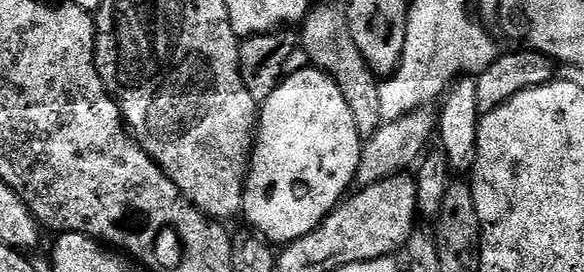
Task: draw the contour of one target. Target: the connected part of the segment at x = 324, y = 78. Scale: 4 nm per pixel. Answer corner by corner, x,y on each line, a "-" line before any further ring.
309,67
290,73
281,81
279,87
262,102
258,109
258,128
256,130
256,144
252,147
252,163
248,167
248,180
246,182
243,216
248,216
248,221
259,234
262,234
269,242
283,247
289,241
302,239
302,235
310,235
331,214
332,210
345,200
346,194
353,188
356,180
356,172
360,166
360,154
362,152
362,138
358,131
358,123
354,121
354,111
350,109
350,103
346,103
346,95
338,87
338,83
328,73
323,73
318,68

